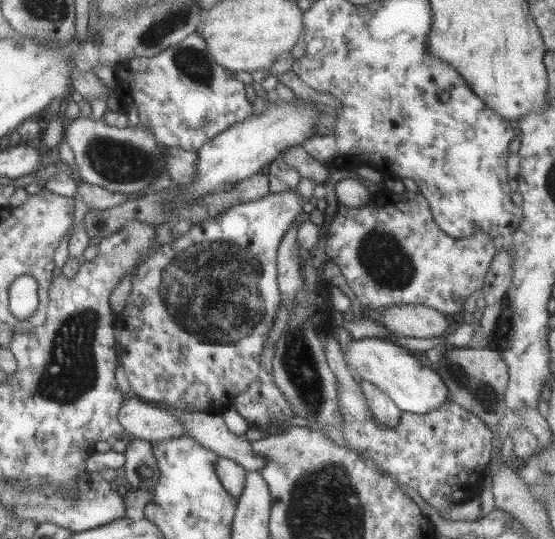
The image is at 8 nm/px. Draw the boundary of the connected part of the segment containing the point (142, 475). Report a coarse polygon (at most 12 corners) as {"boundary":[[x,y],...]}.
{"boundary":[[150,442],[123,451],[126,486],[150,489],[159,469]]}

